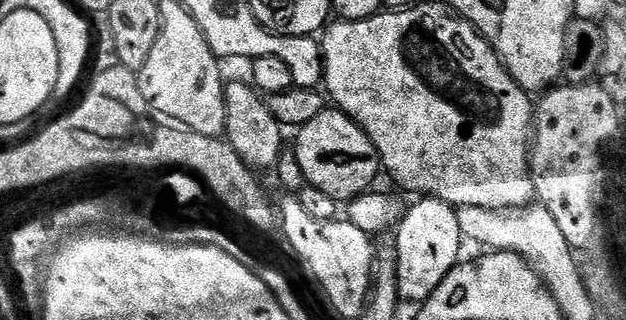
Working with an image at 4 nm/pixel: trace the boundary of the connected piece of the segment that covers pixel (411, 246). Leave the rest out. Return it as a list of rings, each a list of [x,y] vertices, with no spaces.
[[[419,197],[414,207],[407,209],[396,227],[396,257],[398,260],[398,297],[403,303],[427,302],[440,284],[459,265],[460,220],[458,210],[439,198]]]

